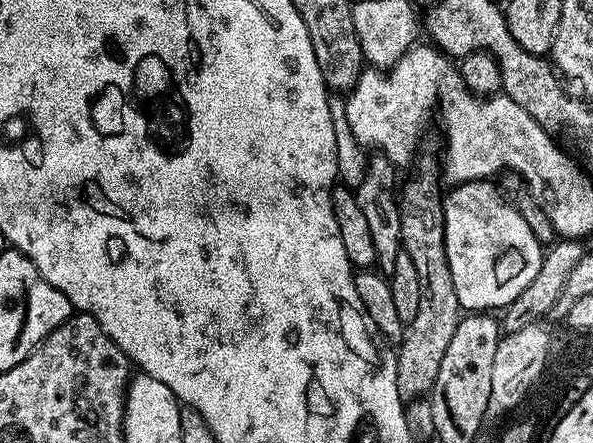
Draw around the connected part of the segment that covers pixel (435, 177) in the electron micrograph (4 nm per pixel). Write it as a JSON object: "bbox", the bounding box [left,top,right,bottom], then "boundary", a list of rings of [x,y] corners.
{"bbox":[394,153,462,402],"boundary":[[[421,153],[414,162],[414,176],[400,190],[399,216],[402,220],[401,249],[410,256],[421,281],[421,299],[414,320],[405,325],[403,339],[394,359],[399,398],[405,402],[425,397],[431,393],[436,381],[443,353],[460,323],[462,311],[458,294],[450,275],[449,261],[445,250],[445,214],[442,187],[442,168],[439,159]]]}

